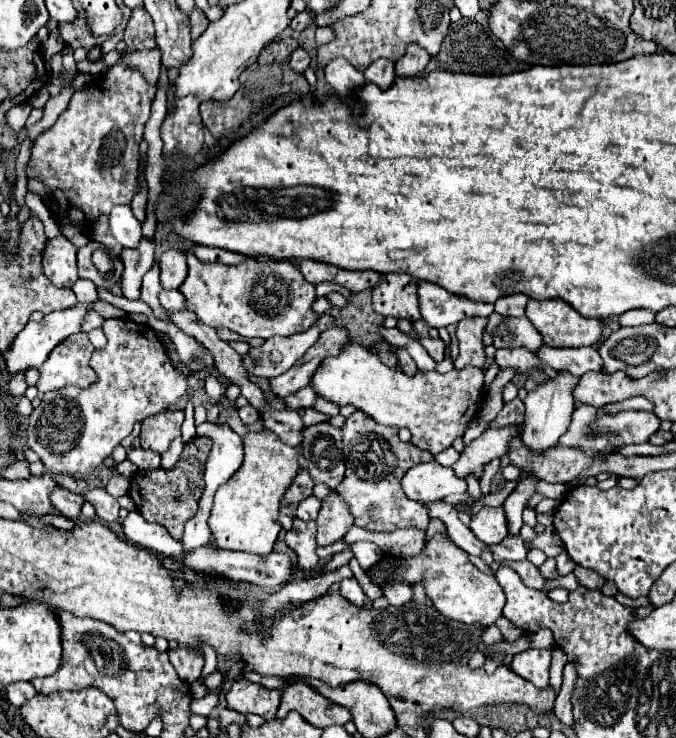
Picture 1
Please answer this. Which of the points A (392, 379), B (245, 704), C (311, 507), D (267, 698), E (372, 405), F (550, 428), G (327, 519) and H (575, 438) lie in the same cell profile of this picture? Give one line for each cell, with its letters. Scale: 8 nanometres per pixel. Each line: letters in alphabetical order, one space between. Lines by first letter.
A E
B D
C
F
G
H

